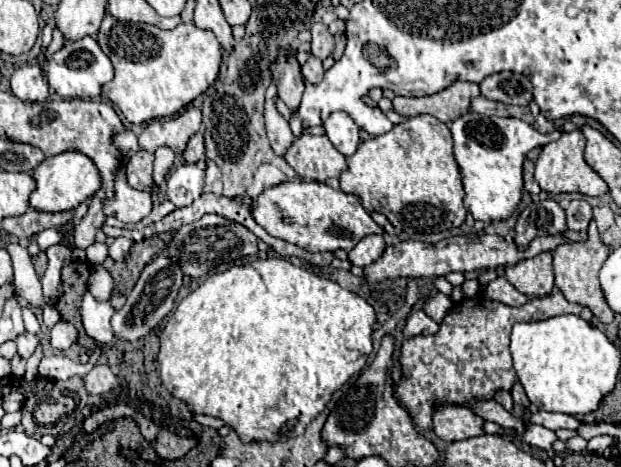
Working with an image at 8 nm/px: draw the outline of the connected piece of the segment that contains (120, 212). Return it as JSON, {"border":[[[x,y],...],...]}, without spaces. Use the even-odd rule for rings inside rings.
{"border":[[[122,167],[120,173],[118,173],[118,177],[116,177],[116,197],[104,205],[104,213],[106,213],[106,215],[112,215],[112,217],[116,217],[118,221],[124,221],[124,223],[138,223],[138,221],[142,221],[150,211],[152,211],[152,193],[132,189],[132,187],[126,183],[126,171],[124,171],[124,167]]]}

